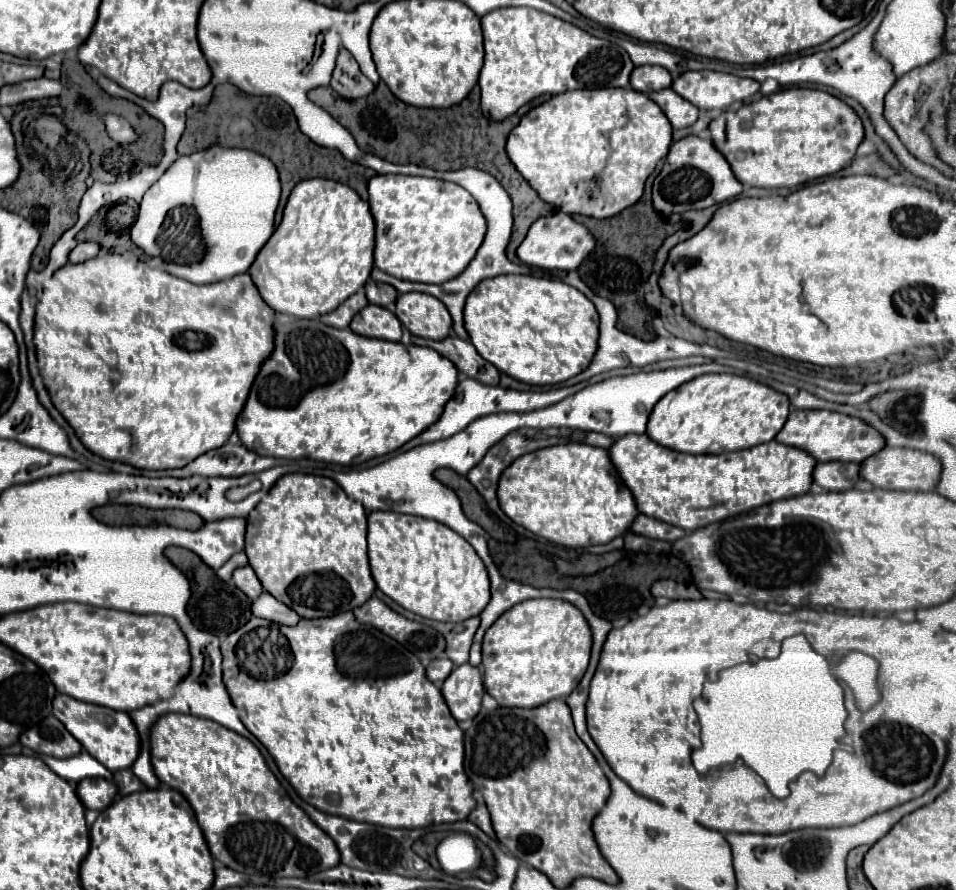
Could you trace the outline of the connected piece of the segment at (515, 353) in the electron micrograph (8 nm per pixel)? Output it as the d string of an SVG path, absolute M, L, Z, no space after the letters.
M499 275L481 281L469 293L465 329L477 353L501 373L529 385L553 385L579 375L591 363L599 339L599 315L583 293L563 281Z

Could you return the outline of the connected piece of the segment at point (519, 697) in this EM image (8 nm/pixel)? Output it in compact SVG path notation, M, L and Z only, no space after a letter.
M529 599L511 607L483 637L483 687L501 707L531 709L551 699L565 699L581 681L591 653L591 629L579 609L559 599Z

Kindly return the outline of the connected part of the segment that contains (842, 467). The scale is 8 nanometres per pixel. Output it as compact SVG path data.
M829 461L817 463L813 469L813 483L825 491L847 491L859 481L859 465Z

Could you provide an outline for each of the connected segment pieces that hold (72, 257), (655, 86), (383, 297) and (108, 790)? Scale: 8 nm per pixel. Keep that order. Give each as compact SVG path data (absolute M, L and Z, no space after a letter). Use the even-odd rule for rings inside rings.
M79 243L71 253L69 253L69 261L71 263L81 263L87 259L93 259L99 253L99 245L97 243Z
M643 65L643 67L635 67L631 73L631 87L639 93L651 93L651 91L659 91L665 87L671 87L671 75L667 73L667 69L657 67L657 65Z
M369 279L365 283L365 295L369 299L369 303L373 305L381 305L381 307L391 307L397 299L397 291L387 285L387 283L377 283L373 279Z
M83 779L77 783L77 797L85 809L103 811L117 795L117 785L107 779Z

